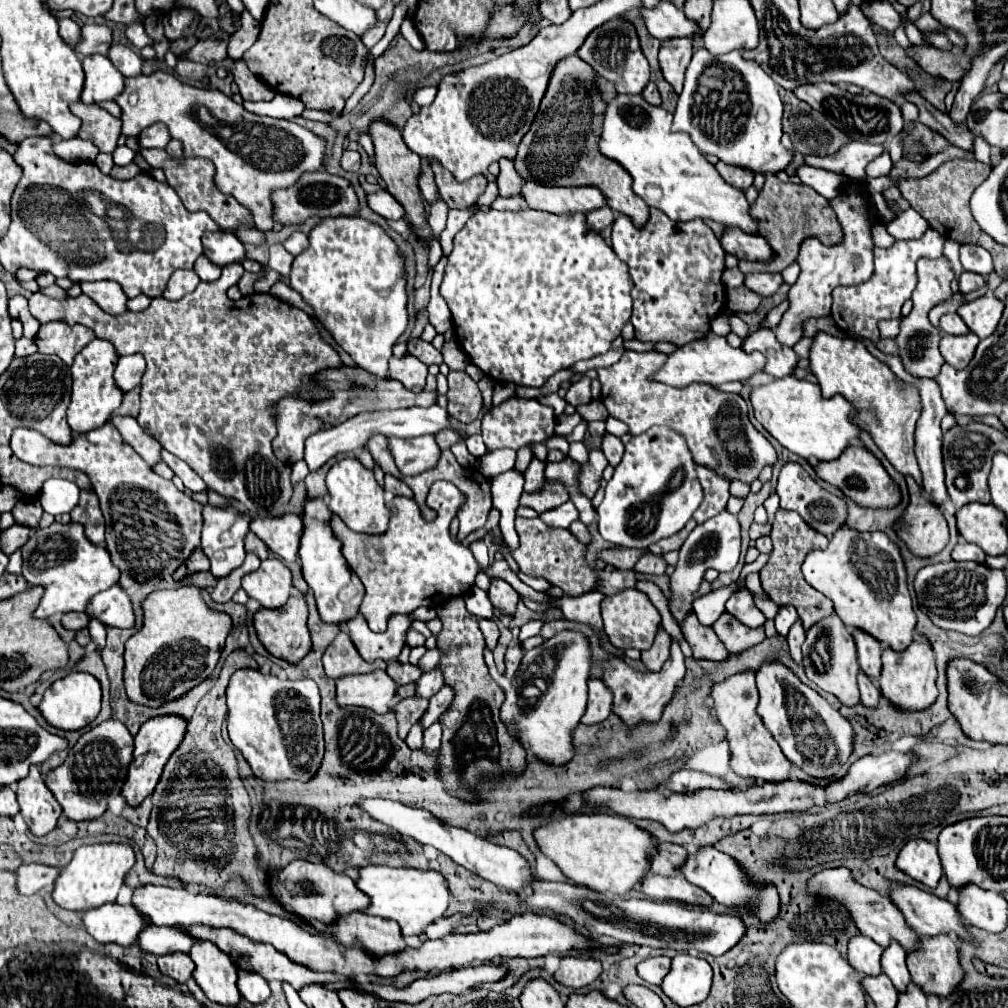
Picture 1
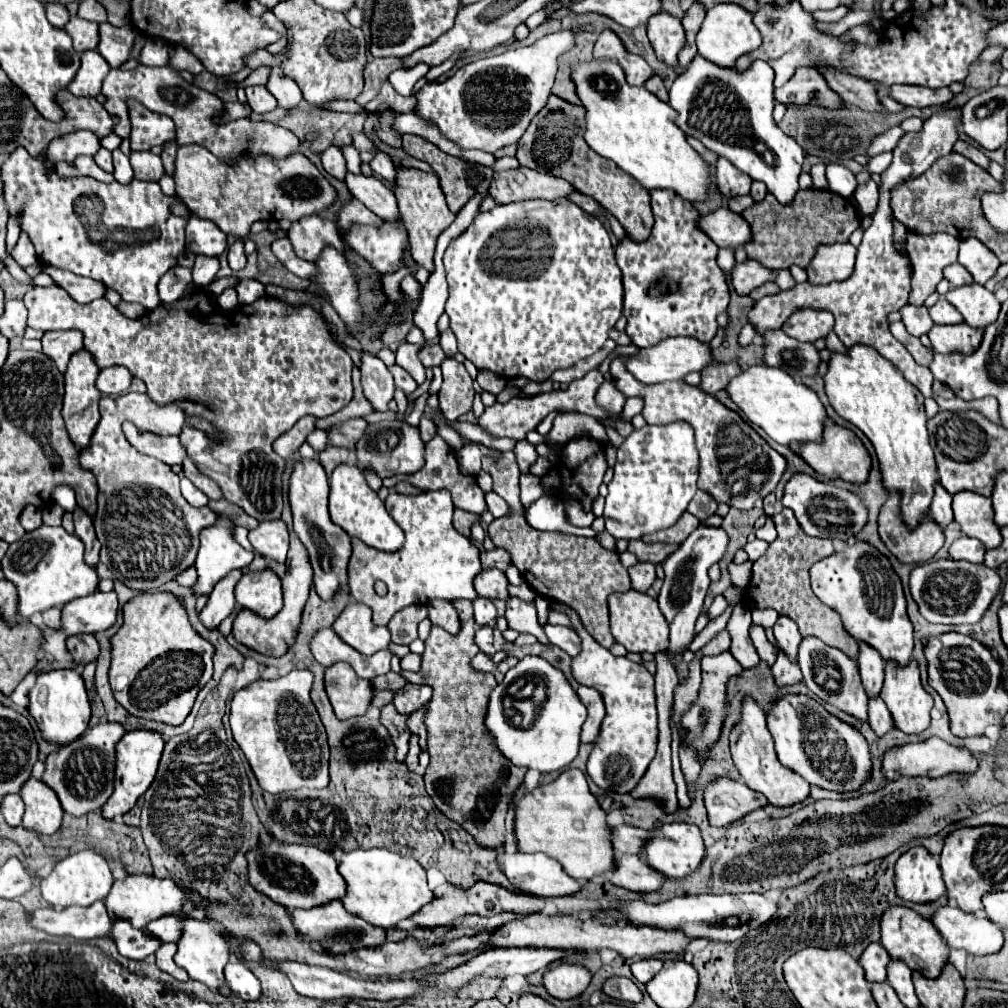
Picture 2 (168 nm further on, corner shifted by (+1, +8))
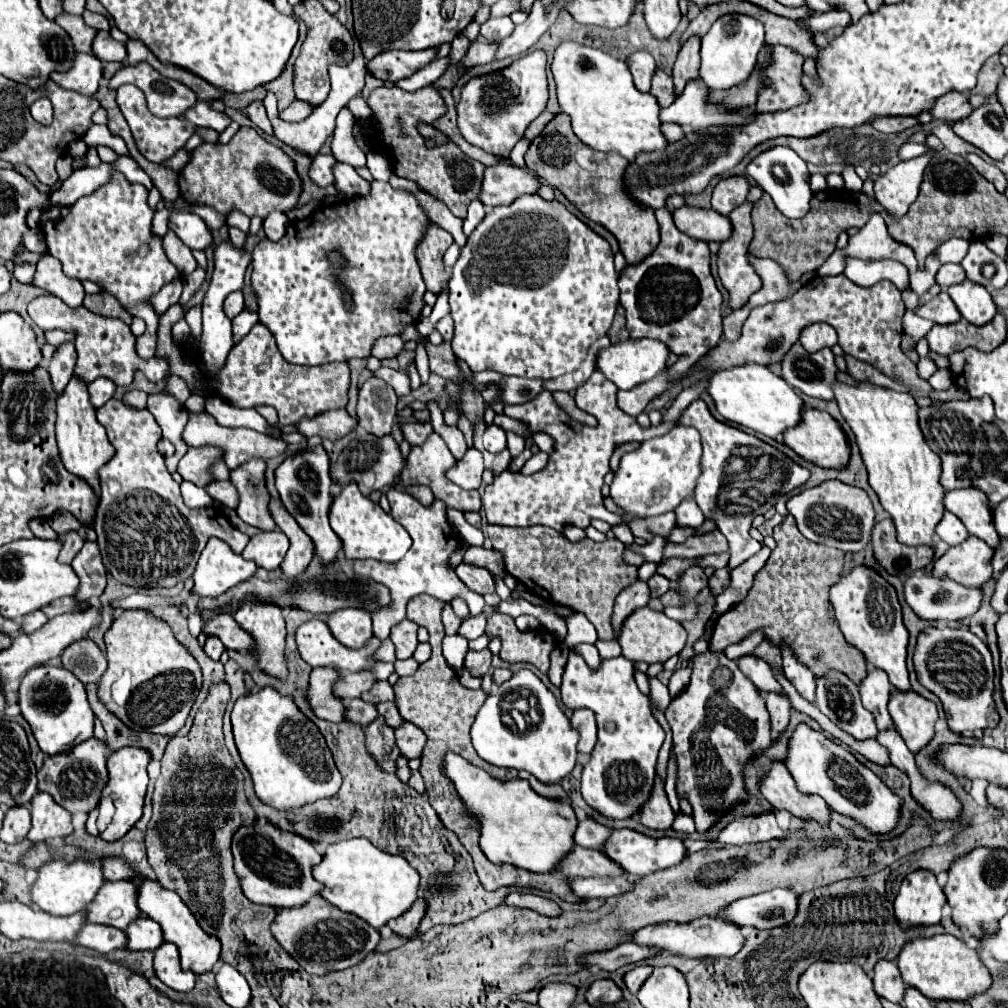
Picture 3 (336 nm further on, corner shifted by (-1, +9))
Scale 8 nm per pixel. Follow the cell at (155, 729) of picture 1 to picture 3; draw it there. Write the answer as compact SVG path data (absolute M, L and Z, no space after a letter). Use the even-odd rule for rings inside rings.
M121 748L121 750L113 752L109 756L109 760L107 760L109 780L107 780L107 786L103 788L103 796L109 796L113 800L115 814L113 814L113 820L111 820L109 828L103 834L97 834L97 828L95 828L97 810L93 810L87 818L87 832L91 836L101 836L107 842L109 840L119 840L135 826L135 822L141 818L141 812L143 812L145 792L147 792L147 784L149 784L149 776L147 776L147 764L149 762L151 762L151 756L143 748Z

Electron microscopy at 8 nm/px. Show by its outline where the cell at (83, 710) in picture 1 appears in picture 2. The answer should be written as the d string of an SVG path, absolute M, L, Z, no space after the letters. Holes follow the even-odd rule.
M57 669L41 673L29 691L29 713L39 723L43 737L53 743L71 743L81 737L91 719L91 701L83 677L75 669Z

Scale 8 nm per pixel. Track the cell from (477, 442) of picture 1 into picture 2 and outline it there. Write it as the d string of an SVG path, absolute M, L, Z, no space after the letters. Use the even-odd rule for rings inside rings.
M471 441L467 443L459 453L457 453L457 459L459 459L459 469L461 473L465 475L477 475L481 471L481 445L477 445L477 441Z

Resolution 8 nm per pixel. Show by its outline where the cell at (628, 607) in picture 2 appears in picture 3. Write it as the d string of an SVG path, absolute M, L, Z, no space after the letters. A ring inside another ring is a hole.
M647 606L639 608L625 620L625 624L621 628L621 636L619 636L623 656L631 662L647 662L647 664L667 662L671 656L677 656L683 650L685 642L687 642L687 632L679 622L675 622L675 620L667 618L663 612L655 612Z

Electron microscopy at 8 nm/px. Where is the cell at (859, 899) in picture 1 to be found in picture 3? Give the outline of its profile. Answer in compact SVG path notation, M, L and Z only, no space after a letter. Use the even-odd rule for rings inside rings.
M941 934L927 940L913 940L909 942L899 958L897 966L907 986L917 988L923 996L931 1000L955 1000L955 1002L969 1002L973 996L985 994L991 988L991 974L985 964L979 960L977 950L967 946L963 940Z

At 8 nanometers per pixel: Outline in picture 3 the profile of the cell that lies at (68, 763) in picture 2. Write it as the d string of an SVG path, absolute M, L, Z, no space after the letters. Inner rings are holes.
M95 738L77 744L69 752L61 752L55 756L45 756L43 768L37 772L37 788L39 792L47 792L53 796L53 800L69 810L75 812L91 812L97 808L101 790L107 784L107 758L105 758L107 746Z

